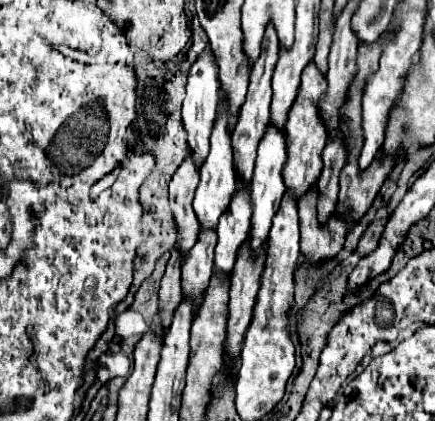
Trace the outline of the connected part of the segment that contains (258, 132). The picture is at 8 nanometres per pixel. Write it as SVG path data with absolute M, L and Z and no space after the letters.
M272 25L266 27L264 41L262 41L262 53L258 61L252 67L250 75L250 85L248 85L248 95L246 101L240 109L236 129L232 133L232 151L234 151L234 171L236 171L236 189L248 187L252 173L254 173L254 161L256 161L256 149L262 139L262 133L266 133L266 127L270 123L270 79L274 73L274 63L278 61L278 37Z

